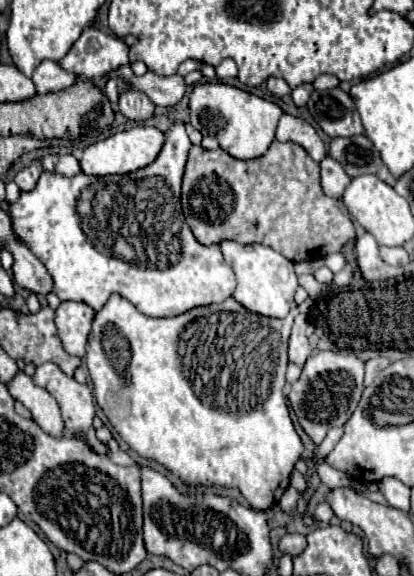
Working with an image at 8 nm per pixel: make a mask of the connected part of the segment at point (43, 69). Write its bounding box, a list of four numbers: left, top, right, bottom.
[32,60,78,94]

